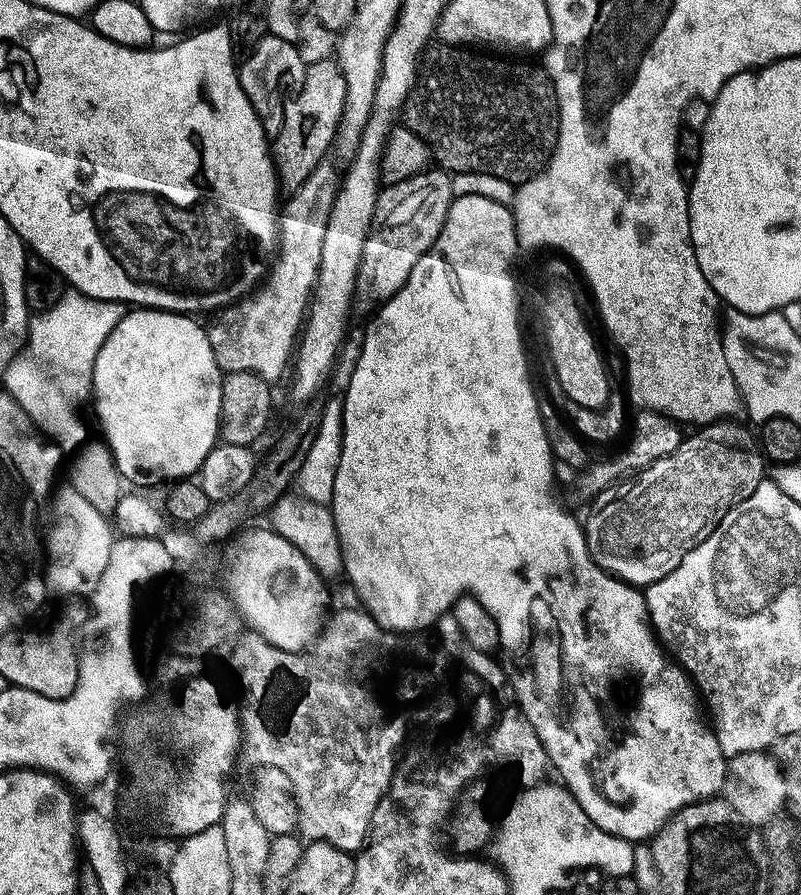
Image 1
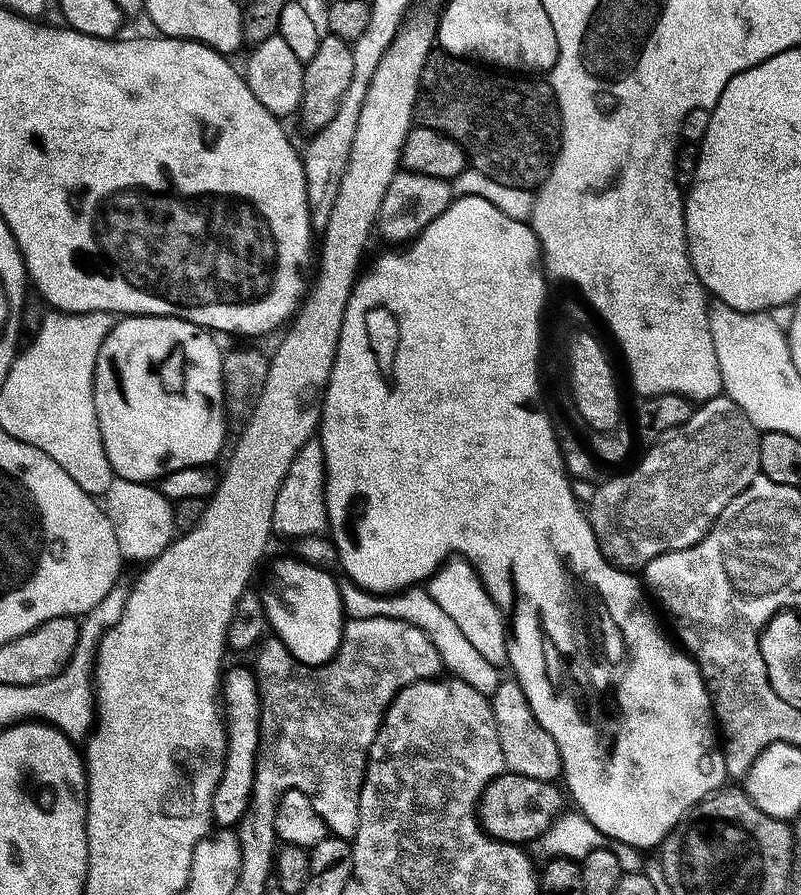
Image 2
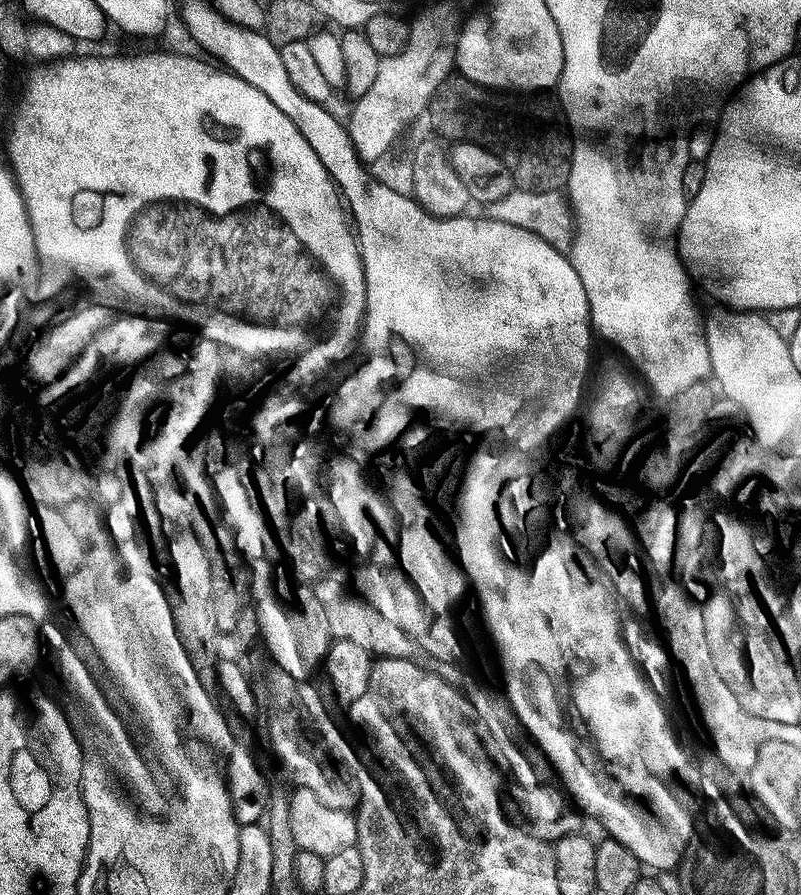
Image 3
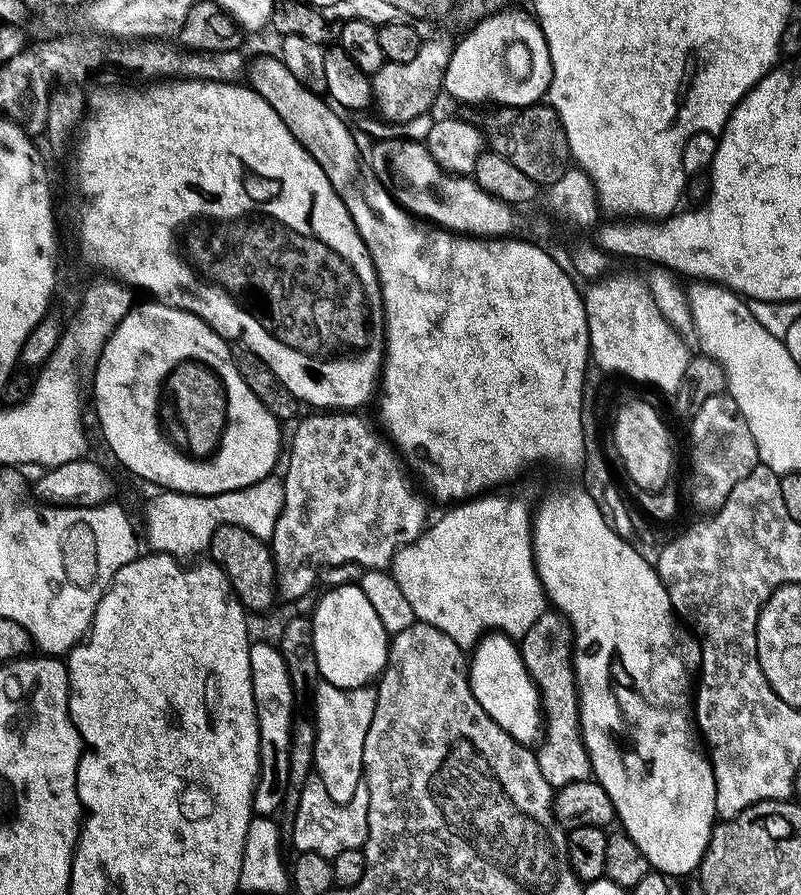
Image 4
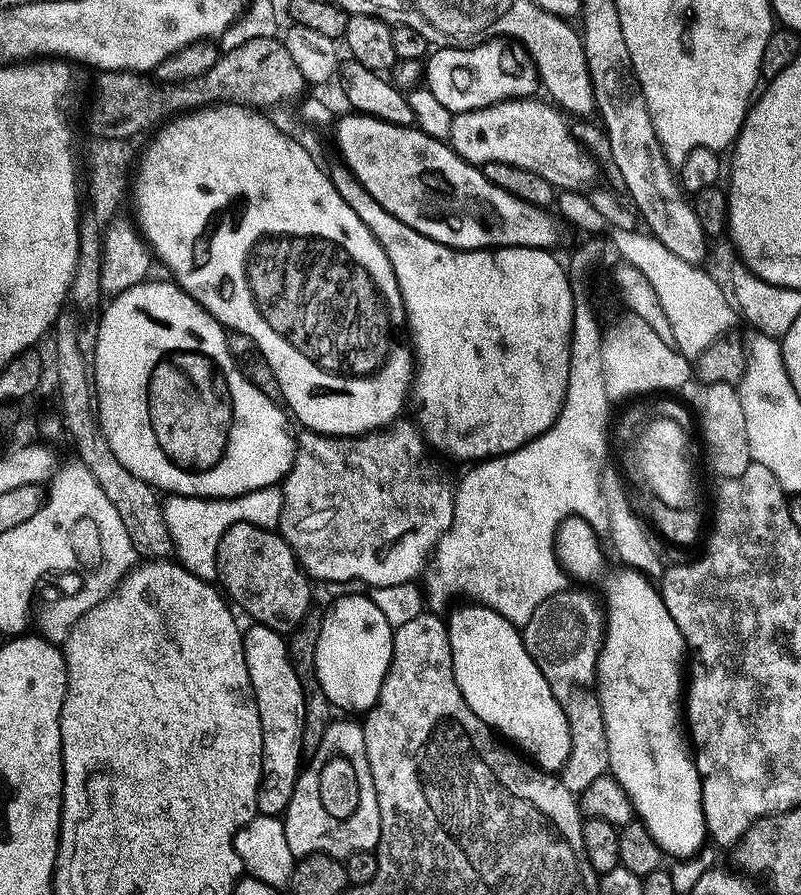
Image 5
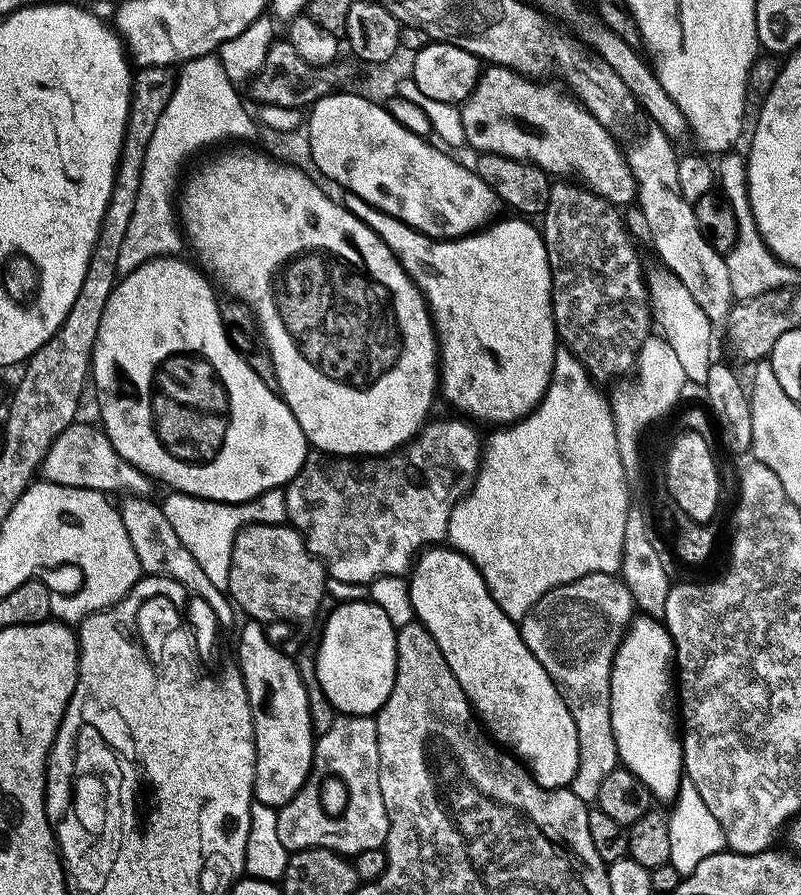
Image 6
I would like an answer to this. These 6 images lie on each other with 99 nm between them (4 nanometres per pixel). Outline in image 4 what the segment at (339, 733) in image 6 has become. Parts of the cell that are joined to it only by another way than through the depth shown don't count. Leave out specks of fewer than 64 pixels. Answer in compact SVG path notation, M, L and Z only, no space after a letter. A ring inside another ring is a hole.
M313 774L306 782L306 786L302 790L302 798L298 806L298 814L295 820L291 821L292 836L290 832L290 840L296 843L295 851L297 853L309 852L310 854L322 854L329 858L335 858L338 854L342 854L346 850L361 850L364 843L368 841L368 823L370 822L370 790L368 787L361 787L357 794L354 795L354 800L348 805L338 805L331 800L326 792L326 787L323 786L318 776Z

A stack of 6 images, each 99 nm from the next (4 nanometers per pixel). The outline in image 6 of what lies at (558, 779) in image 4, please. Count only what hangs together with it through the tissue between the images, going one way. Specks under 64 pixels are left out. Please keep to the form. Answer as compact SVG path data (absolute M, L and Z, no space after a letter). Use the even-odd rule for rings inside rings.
M591 572L578 582L546 594L518 624L530 654L542 662L558 694L562 694L574 726L578 726L580 761L570 791L589 806L596 804L602 782L620 764L612 725L612 671L618 650L637 616L636 602L619 575Z

